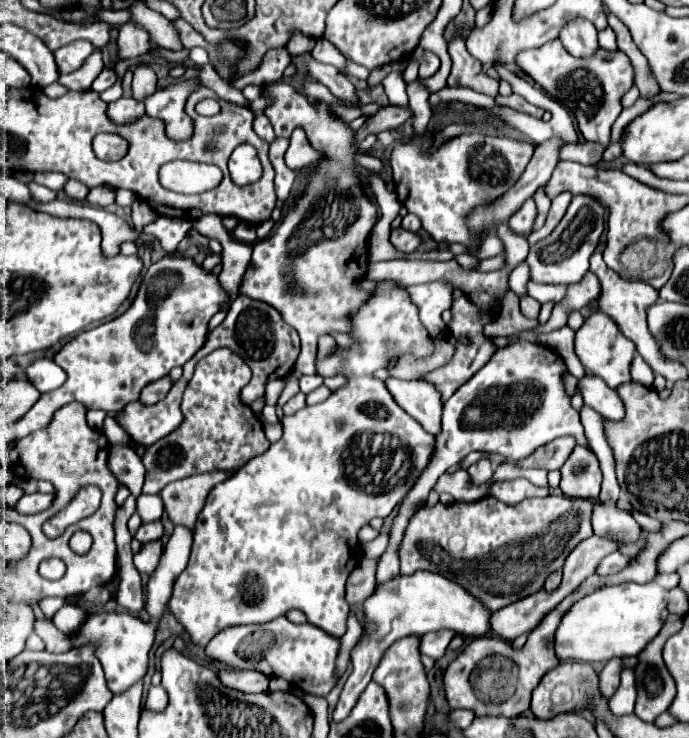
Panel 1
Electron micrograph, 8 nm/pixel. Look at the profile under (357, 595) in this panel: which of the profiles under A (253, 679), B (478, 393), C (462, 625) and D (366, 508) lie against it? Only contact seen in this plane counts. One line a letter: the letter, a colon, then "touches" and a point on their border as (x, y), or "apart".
A: apart
B: touches (375, 571)
C: touches (371, 593)
D: touches (346, 582)

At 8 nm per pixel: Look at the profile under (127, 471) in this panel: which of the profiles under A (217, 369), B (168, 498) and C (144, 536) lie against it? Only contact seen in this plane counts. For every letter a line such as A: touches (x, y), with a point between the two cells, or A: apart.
A: touches (144, 474)
B: apart
C: apart

